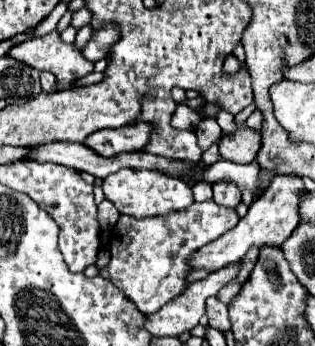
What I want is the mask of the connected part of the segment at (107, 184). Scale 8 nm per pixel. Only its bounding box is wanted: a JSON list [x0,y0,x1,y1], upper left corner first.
[101,168,193,218]

